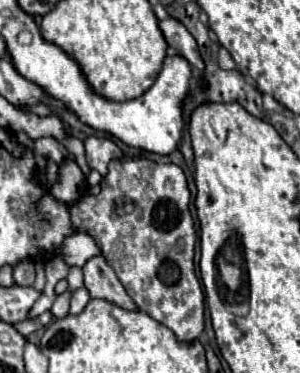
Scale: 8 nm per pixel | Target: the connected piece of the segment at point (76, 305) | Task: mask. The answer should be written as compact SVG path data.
M83 287L83 289L77 289L77 291L73 293L73 297L71 297L71 309L69 309L69 313L71 313L71 315L81 313L87 303L89 303L89 291L87 291L85 287Z

